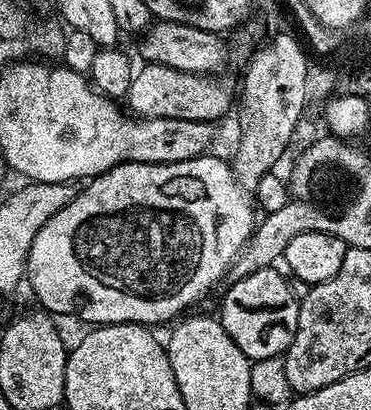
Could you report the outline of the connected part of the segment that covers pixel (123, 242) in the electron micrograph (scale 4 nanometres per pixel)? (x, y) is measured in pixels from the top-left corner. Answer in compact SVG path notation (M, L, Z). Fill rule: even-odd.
M207 152L192 160L179 162L119 162L108 172L98 174L89 179L86 186L75 193L74 199L66 207L56 212L47 220L32 240L30 251L27 252L25 281L30 281L34 294L41 305L51 315L74 313L90 324L109 324L111 322L136 322L139 324L154 324L150 322L166 322L169 318L177 319L181 310L189 308L193 302L198 302L218 281L229 275L238 254L246 247L256 225L256 206L251 195L238 183L234 175L233 165L222 158L213 158L213 153Z

